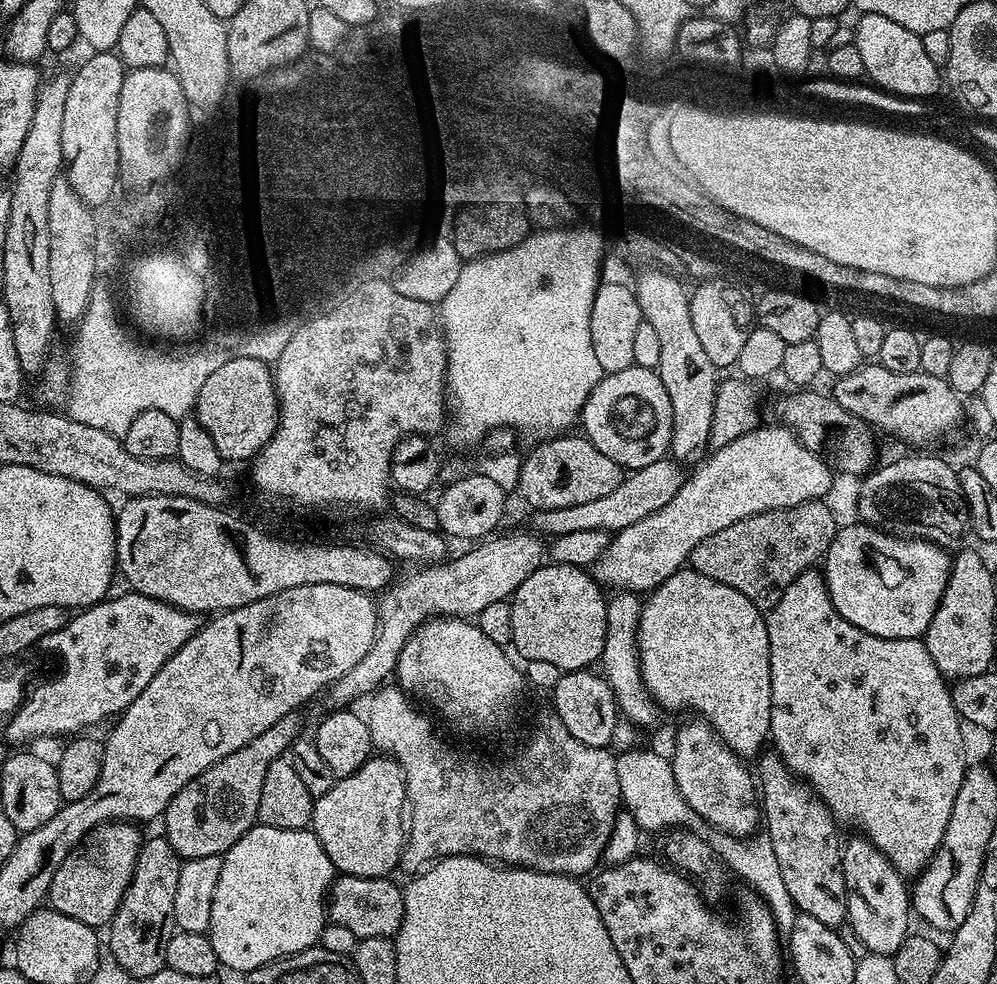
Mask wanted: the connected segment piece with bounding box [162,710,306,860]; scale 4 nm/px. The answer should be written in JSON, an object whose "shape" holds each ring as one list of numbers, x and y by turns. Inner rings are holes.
{"shape":[[300,710,286,714,269,730,248,742,246,747,228,754,194,781,188,782,171,799,162,817,162,830,165,839,182,860,223,855,257,823,266,773,273,762,281,759,305,733,304,714]]}

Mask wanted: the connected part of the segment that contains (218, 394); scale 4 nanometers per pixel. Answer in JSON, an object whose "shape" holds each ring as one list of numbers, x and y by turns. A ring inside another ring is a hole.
{"shape":[[237,354,236,357,225,359,222,366,218,366,218,370,214,370,214,374,210,374,210,378,206,378,206,383,202,385,202,390,198,390,198,398,196,399,196,407,194,409,195,419,200,421,200,424,206,430,206,434,210,434,210,438,214,442,214,446,218,446,218,454,222,454,225,462,232,462,232,460,251,461,257,456,266,446,266,442,270,442,270,438,274,438,274,430,280,421,280,399,276,393,276,378,273,369,270,367,269,361,259,360,253,356,246,356]]}

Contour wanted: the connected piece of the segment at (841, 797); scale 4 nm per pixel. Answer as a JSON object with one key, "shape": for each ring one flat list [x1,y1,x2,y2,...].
{"shape":[[809,570,798,574,798,578,794,578,794,582,786,586,782,598,778,598,778,602,767,613,766,619,770,642,770,682,772,683,770,744,773,746,771,747,796,778,818,793,820,800,827,806,836,822,841,825,849,824,850,827,856,828,852,830,863,833,871,844,899,870,901,876,905,878,919,876,932,860,933,854,938,850,946,834,946,822,950,822,950,810,954,810,954,798,958,798,962,778,970,767,968,752,964,749,966,728,952,701,949,681,938,670,934,658,930,658,930,650,926,650,923,639,878,638,846,622,846,618,842,618,842,614,834,610,834,602,824,584,824,577,819,571]]}

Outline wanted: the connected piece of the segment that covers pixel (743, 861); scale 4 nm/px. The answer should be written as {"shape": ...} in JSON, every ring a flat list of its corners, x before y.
{"shape":[[712,830,709,833,706,836,708,845,722,861,723,867,731,875,733,872,734,875,741,876,756,891,753,893,770,910,776,923,777,932,780,933,781,937,788,937,790,930,794,928,794,918,798,909,790,898,790,890,786,890,786,882,782,879,782,869,778,866,778,858,774,858,774,846,770,846,770,838,765,834,760,834,745,842,743,839,725,832]]}

